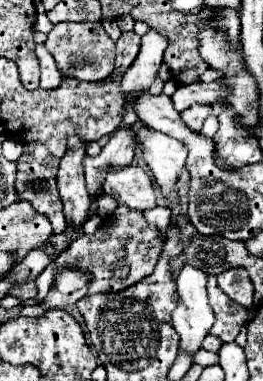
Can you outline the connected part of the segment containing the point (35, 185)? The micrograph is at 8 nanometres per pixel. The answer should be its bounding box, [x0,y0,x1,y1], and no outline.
[16,144,66,234]

